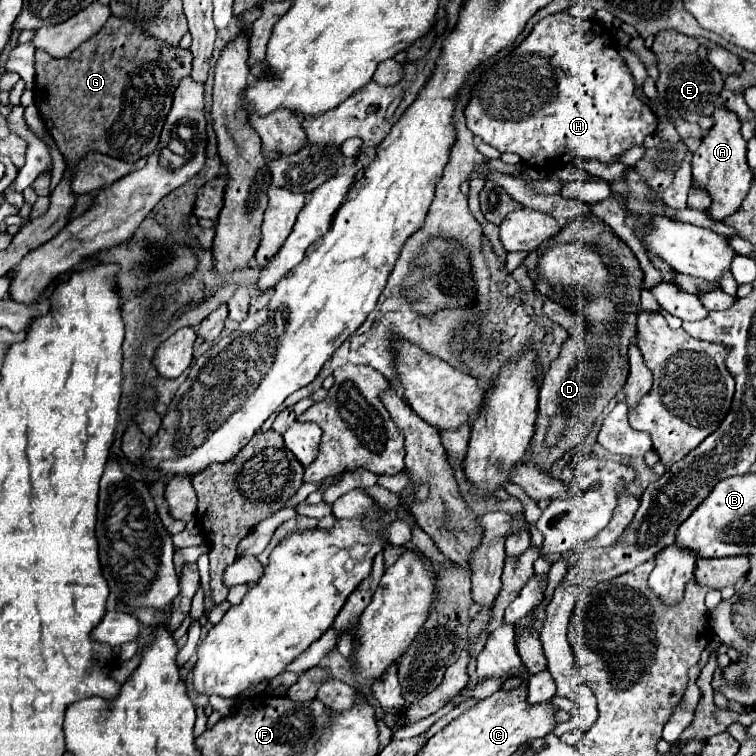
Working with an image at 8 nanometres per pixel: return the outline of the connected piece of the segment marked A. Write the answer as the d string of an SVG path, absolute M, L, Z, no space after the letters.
M725 106L715 108L713 126L701 140L701 146L693 154L693 182L707 188L713 198L713 204L707 212L713 220L723 220L731 216L749 192L749 184L753 182L753 172L747 164L747 142L741 136L741 120L735 112Z

